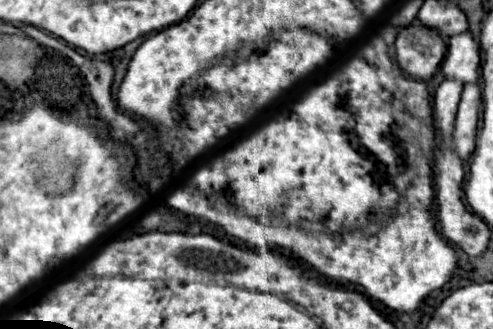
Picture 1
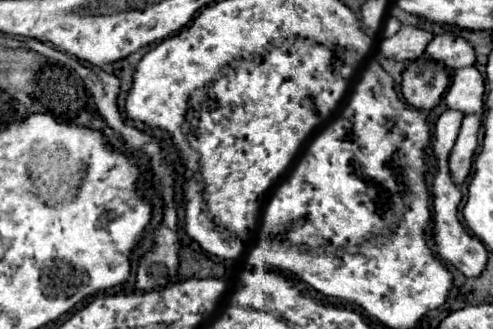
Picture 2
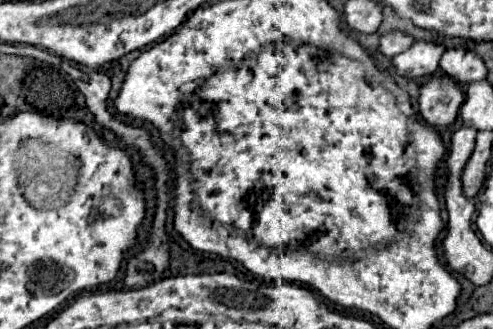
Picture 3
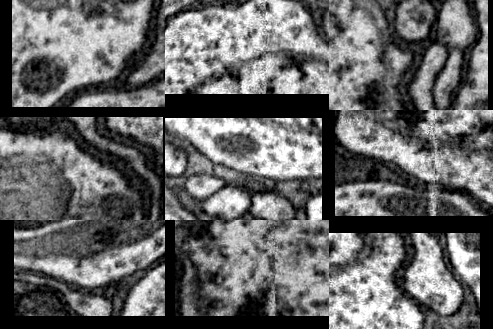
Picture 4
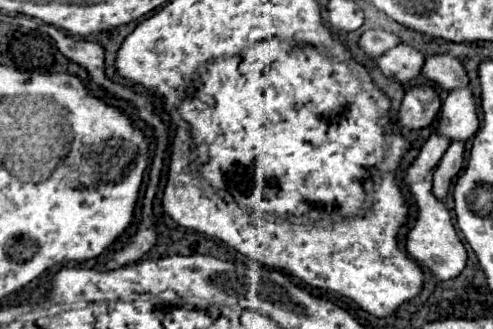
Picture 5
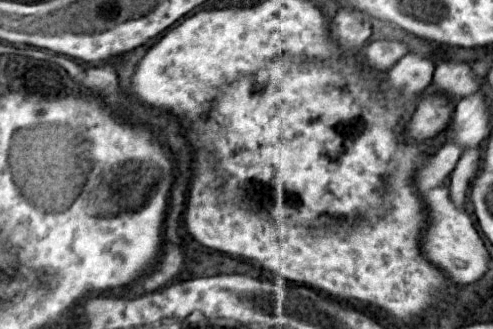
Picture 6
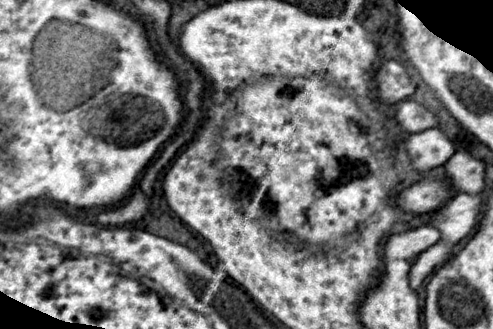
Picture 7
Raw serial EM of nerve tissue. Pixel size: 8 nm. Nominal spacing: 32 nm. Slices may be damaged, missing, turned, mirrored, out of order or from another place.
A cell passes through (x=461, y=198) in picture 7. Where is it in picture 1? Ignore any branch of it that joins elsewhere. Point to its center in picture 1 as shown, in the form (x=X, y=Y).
(x=464, y=55)

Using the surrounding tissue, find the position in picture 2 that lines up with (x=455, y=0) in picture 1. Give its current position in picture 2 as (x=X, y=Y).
(x=466, y=34)

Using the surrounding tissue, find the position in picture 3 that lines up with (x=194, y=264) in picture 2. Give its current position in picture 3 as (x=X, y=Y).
(x=178, y=260)

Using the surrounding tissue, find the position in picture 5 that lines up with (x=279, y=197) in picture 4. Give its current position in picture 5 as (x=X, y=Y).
(x=455, y=56)

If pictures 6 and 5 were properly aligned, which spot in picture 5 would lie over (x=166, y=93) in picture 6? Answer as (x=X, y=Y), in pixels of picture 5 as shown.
(x=153, y=70)

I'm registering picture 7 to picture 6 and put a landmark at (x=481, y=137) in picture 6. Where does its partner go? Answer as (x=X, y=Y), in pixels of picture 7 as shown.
(x=465, y=235)

